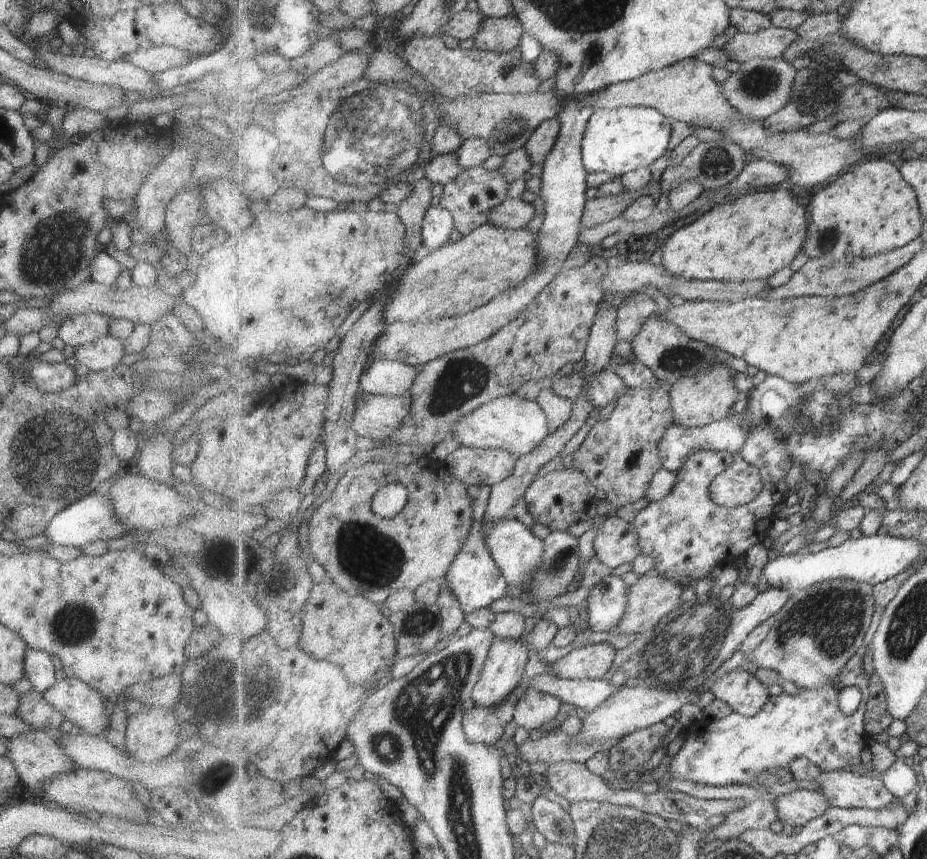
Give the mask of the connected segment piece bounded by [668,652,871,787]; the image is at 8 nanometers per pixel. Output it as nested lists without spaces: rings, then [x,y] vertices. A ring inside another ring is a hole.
[[[858,652],[840,674],[836,685],[816,689],[799,689],[794,695],[782,692],[777,697],[770,697],[763,710],[754,717],[748,717],[741,713],[733,713],[727,718],[713,720],[703,716],[684,730],[685,737],[682,748],[676,754],[671,763],[669,777],[678,780],[689,780],[697,784],[710,784],[715,786],[749,786],[757,777],[763,777],[765,773],[772,773],[779,769],[789,769],[788,766],[796,758],[806,756],[822,771],[846,770],[853,771],[856,766],[863,767],[861,752],[869,748],[871,737],[866,726],[866,713],[870,697],[871,676],[863,670],[861,652]],[[845,687],[857,687],[862,692],[860,707],[852,714],[845,714],[840,707],[840,689]]]

